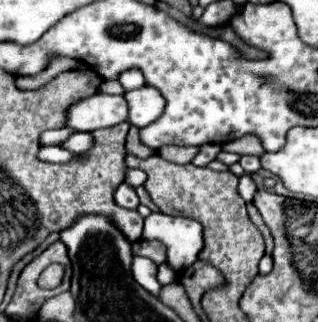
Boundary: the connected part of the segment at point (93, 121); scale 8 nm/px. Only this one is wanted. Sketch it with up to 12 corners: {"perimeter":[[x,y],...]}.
{"perimeter":[[96,93],[70,107],[68,127],[94,131],[128,119],[124,95]]}

